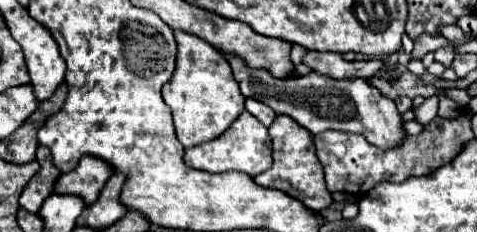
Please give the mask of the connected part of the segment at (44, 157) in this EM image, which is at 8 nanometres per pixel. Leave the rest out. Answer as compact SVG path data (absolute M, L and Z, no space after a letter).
M39 146L37 160L41 162L41 170L31 178L31 182L25 186L25 190L19 198L21 208L25 208L29 212L37 212L41 208L45 198L49 198L53 194L55 180L61 176L61 172L51 162L53 156L49 154L47 146Z

